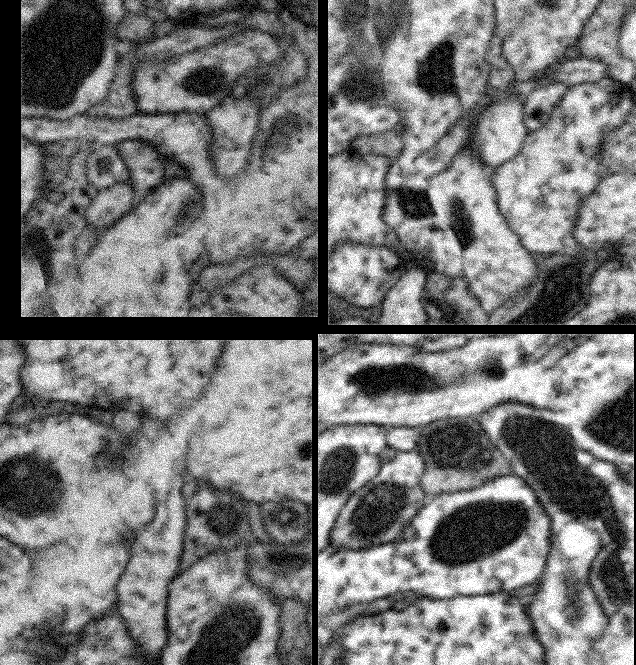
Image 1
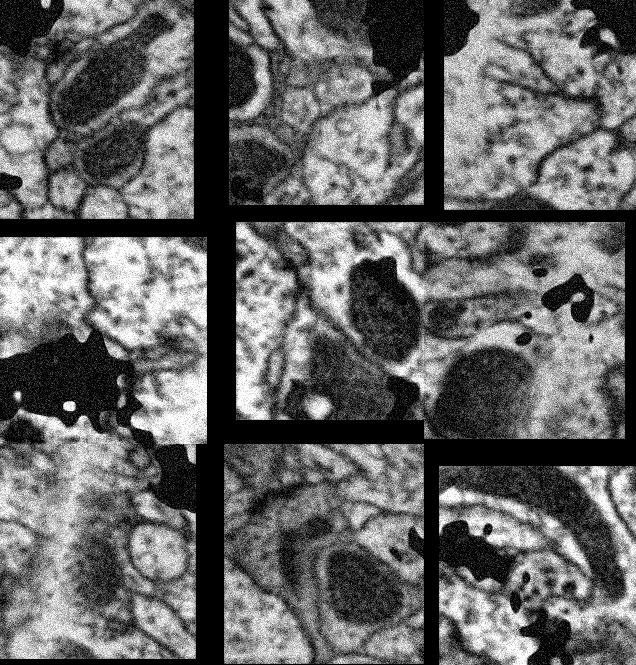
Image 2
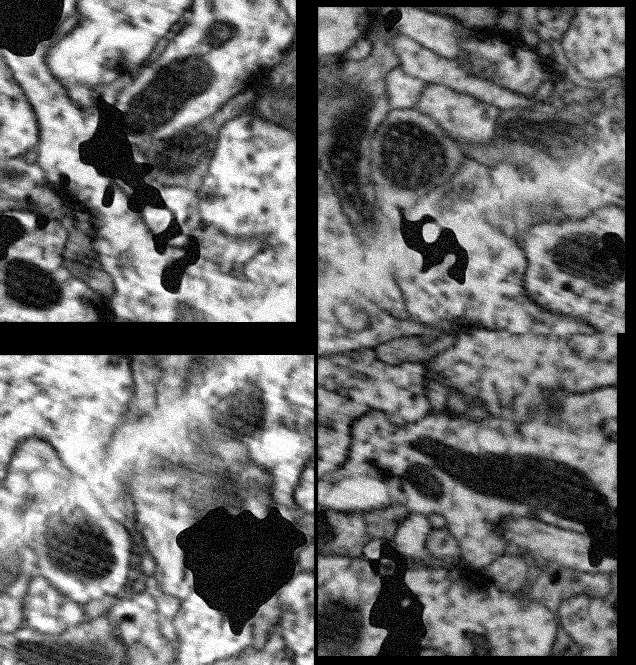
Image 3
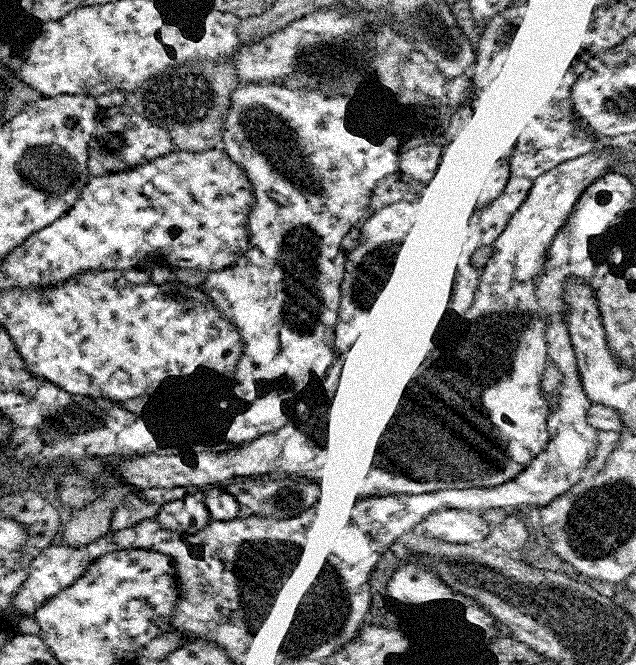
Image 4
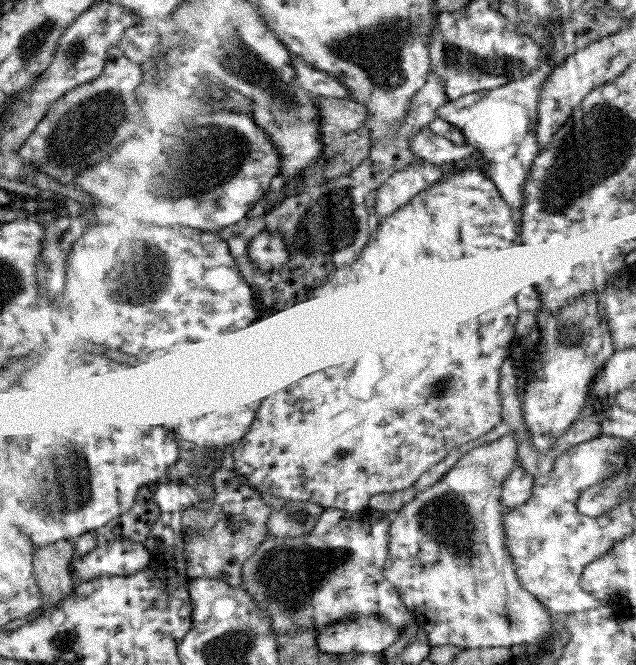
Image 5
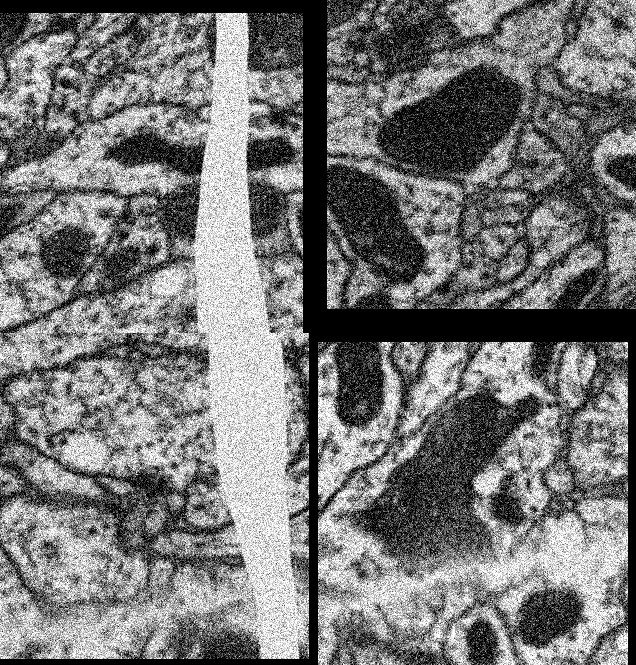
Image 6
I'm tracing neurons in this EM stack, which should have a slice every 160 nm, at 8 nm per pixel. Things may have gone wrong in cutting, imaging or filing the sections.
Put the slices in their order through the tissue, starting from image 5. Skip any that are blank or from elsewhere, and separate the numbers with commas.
5, 1, 6, 4, 2, 3

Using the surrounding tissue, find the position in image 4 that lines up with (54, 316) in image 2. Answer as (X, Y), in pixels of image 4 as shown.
(267, 240)

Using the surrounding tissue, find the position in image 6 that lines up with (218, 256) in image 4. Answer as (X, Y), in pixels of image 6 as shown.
(286, 336)

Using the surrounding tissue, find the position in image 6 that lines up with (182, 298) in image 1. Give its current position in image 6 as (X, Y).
(558, 403)

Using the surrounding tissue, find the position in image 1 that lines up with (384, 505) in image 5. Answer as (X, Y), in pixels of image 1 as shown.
(368, 150)

